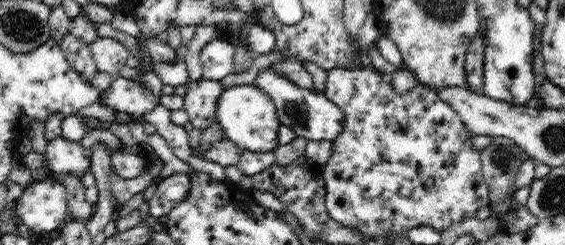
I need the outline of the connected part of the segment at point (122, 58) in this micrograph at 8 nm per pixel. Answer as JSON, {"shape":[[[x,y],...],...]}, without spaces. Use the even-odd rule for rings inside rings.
{"shape":[[[97,37],[89,44],[98,71],[116,75],[126,66],[126,60],[130,58],[130,50],[115,39],[109,37]]]}

